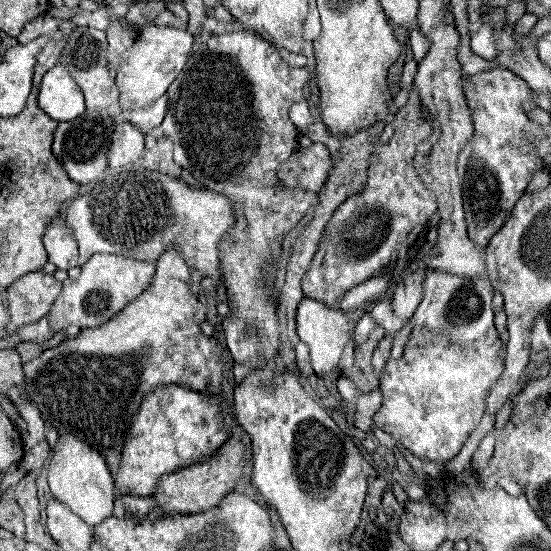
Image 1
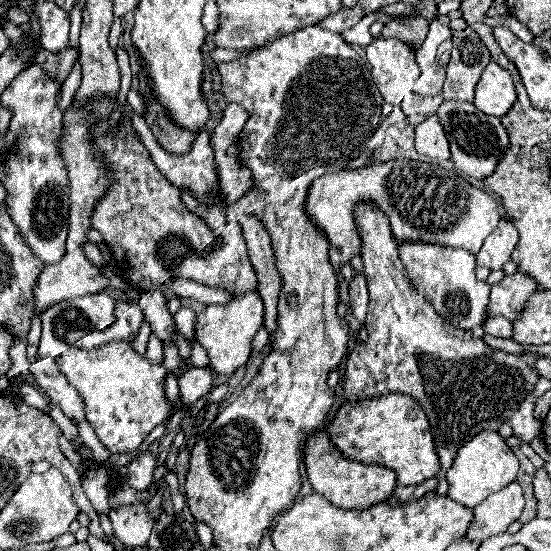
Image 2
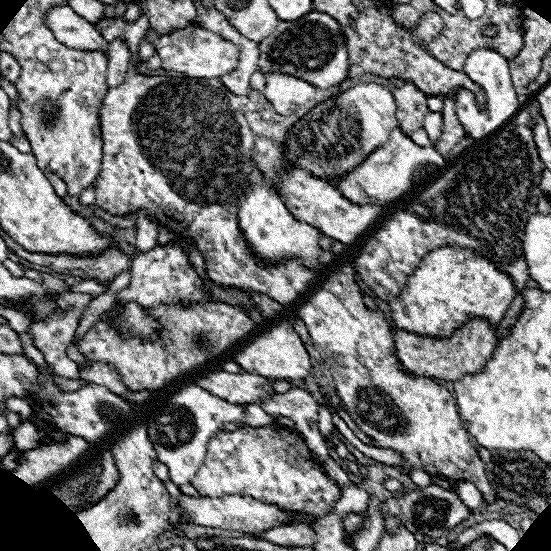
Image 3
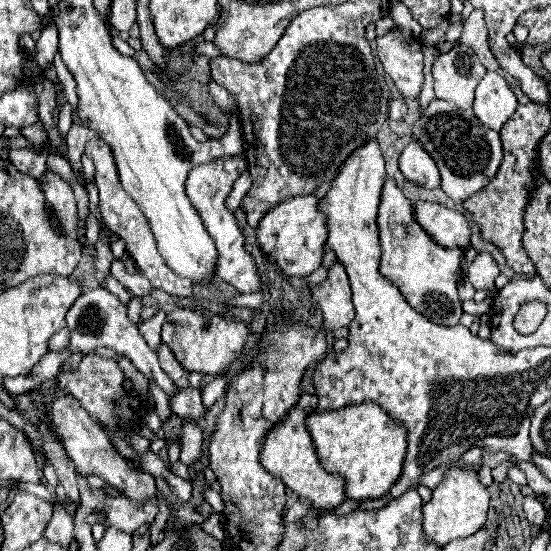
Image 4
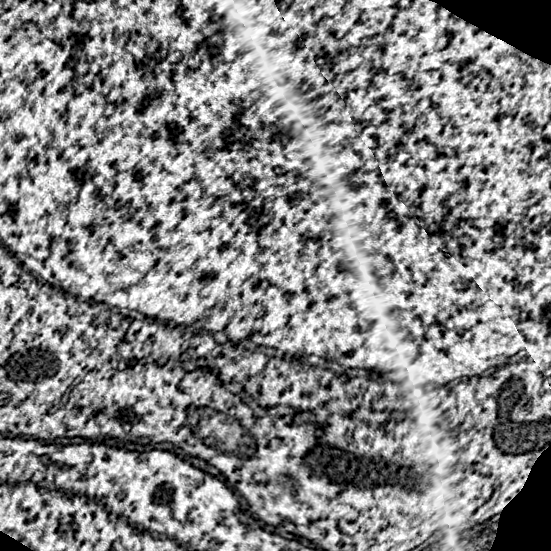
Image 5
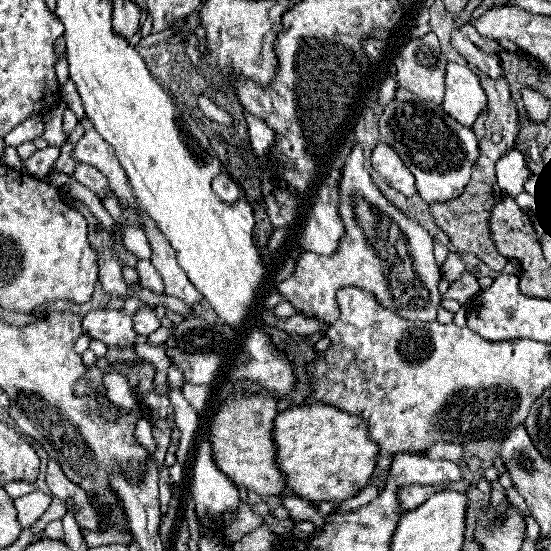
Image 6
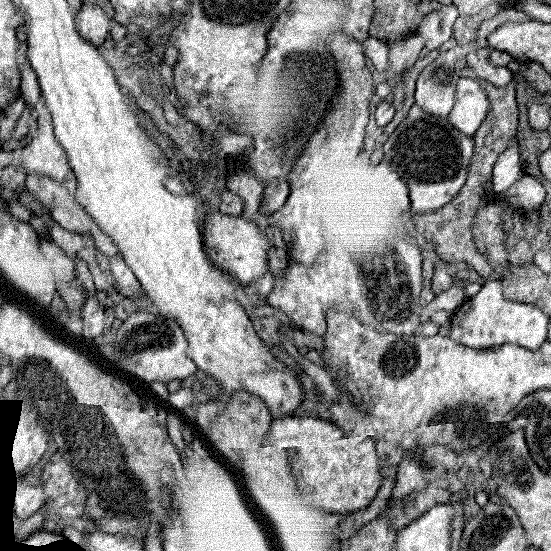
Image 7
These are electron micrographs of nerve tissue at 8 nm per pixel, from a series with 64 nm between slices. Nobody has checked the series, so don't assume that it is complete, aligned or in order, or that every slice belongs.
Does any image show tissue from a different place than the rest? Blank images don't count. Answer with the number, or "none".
5

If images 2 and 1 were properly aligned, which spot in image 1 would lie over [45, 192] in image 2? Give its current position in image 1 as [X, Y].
[486, 177]

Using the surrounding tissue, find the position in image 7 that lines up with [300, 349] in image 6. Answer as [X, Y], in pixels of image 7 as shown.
[288, 360]

